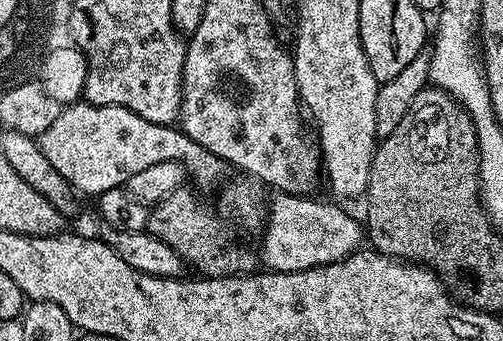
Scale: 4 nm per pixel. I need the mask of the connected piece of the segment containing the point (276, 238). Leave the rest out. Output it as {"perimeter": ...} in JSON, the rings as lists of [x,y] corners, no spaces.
{"perimeter":[[[285,193],[275,194],[275,199],[271,198],[268,203],[268,214],[266,225],[261,232],[262,251],[260,247],[260,259],[271,271],[303,271],[313,267],[323,267],[329,263],[335,263],[341,259],[346,259],[359,250],[361,241],[364,239],[364,227],[358,223],[342,207],[337,207],[334,203],[317,203],[314,197],[304,195],[288,195]]]}

